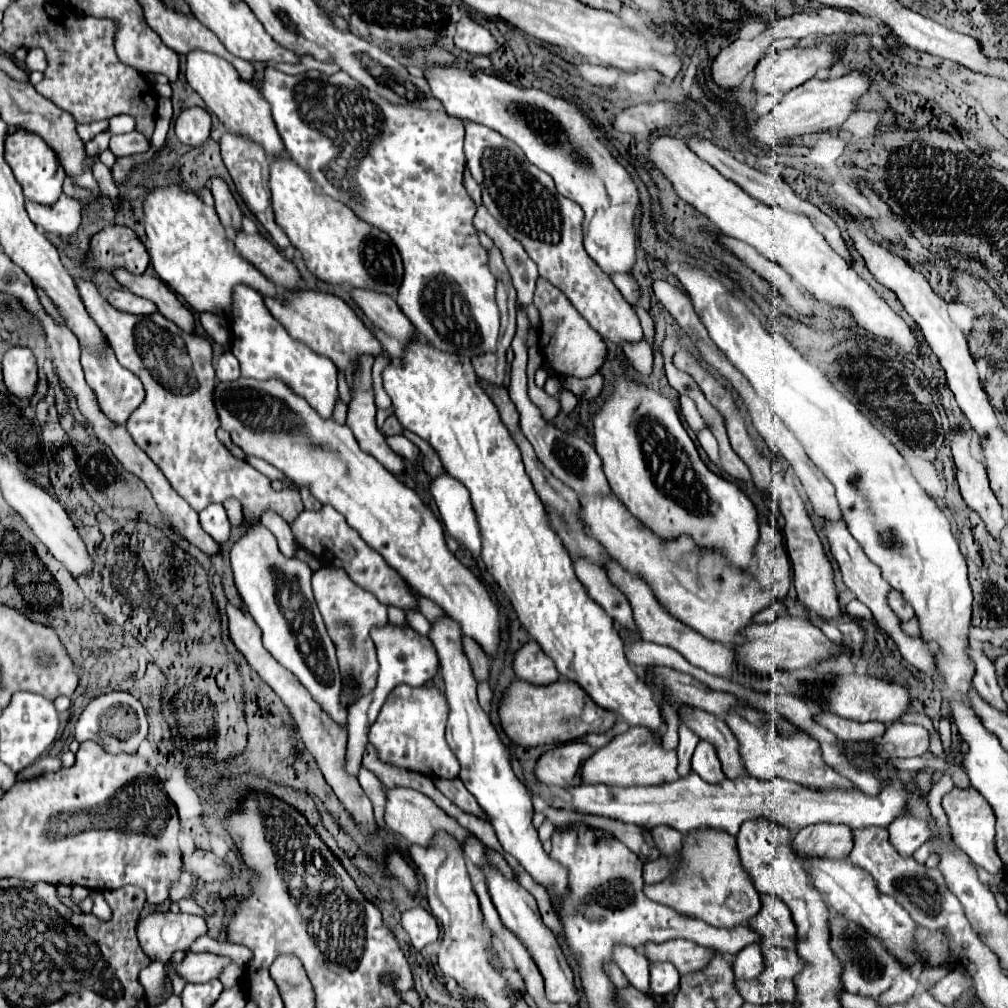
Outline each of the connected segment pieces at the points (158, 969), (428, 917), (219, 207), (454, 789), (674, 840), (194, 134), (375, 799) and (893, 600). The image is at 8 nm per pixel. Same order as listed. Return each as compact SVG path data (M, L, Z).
M153 961L146 968L143 968L139 974L139 982L148 998L160 998L166 992L164 980L163 963L158 961Z
M420 906L402 914L402 928L408 932L416 950L422 950L426 944L434 942L440 934L436 918Z
M212 176L210 178L210 190L212 196L216 200L216 212L220 222L224 224L224 228L228 230L230 236L234 236L236 230L240 230L240 220L242 220L242 212L228 188L228 184L220 178L220 176Z
M434 778L434 784L436 784L436 788L438 788L448 800L452 800L460 810L472 812L472 814L476 814L478 818L484 818L484 820L486 820L486 816L484 816L484 812L480 810L476 798L466 790L466 786L462 784L460 778L454 778L454 780Z
M656 826L650 832L662 854L670 854L682 844L682 834L670 826Z
M192 106L182 110L174 126L176 138L186 146L202 146L210 136L210 114L204 108Z
M360 768L358 780L360 780L362 790L366 792L366 796L368 796L368 798L372 800L372 804L374 804L376 820L382 824L382 810L384 810L384 804L386 804L386 798L384 798L384 786L382 786L382 782L378 780L378 776L376 776L376 774L372 774L370 770L364 770L364 768Z
M892 590L892 592L890 592L888 604L890 604L890 608L898 614L898 618L900 618L902 622L914 618L914 608L902 598L902 594L898 594L898 590Z

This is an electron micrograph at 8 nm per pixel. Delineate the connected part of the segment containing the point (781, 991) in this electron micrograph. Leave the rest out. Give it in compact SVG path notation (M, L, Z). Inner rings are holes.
M770 948L764 950L766 970L756 982L736 982L744 1002L750 1004L772 1004L772 1002L794 1002L796 986L794 978L806 968L806 962L798 958L794 950Z

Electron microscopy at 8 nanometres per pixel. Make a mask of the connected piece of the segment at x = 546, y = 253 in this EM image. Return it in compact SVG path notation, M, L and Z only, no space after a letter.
M474 122L466 124L464 154L472 176L482 188L484 206L524 246L528 256L538 264L540 276L560 288L602 338L616 344L642 340L638 314L582 246L582 208L558 194L550 174L530 164L514 142Z

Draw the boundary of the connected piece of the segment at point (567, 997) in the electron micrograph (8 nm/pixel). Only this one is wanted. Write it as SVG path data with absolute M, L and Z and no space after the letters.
M468 836L468 838L464 840L464 854L466 854L466 858L472 860L474 866L478 866L478 868L484 872L490 898L492 898L492 902L494 902L498 914L500 914L502 924L504 924L508 930L512 930L512 932L526 944L526 948L530 950L532 958L536 960L536 964L538 964L538 968L540 968L540 972L542 972L542 976L544 976L548 1000L550 1000L550 1002L566 1002L566 1004L570 1004L570 1006L576 1006L576 1004L578 1004L578 990L574 988L574 974L572 974L572 968L568 966L566 956L564 956L564 952L562 952L562 948L560 948L556 936L552 934L550 928L544 926L534 896L532 896L526 888L522 888L522 886L518 884L518 880L506 878L506 876L488 860L486 852L488 852L486 844L484 844L482 840L478 840L476 836Z

